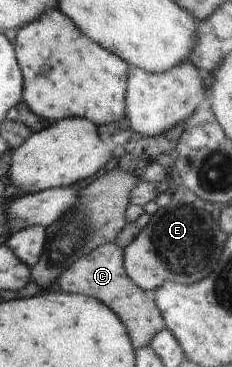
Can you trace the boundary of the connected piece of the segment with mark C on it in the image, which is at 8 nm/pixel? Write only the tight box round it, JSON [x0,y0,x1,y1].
[54,243,165,349]

